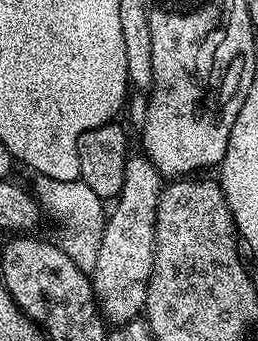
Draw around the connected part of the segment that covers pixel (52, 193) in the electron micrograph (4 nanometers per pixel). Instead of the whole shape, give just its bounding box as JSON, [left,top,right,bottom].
[35,177,107,272]

